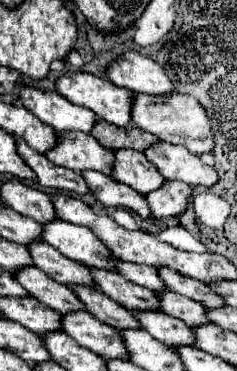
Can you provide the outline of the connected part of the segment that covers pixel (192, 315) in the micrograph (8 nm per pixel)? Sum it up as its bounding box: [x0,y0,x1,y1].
[160,292,210,328]

